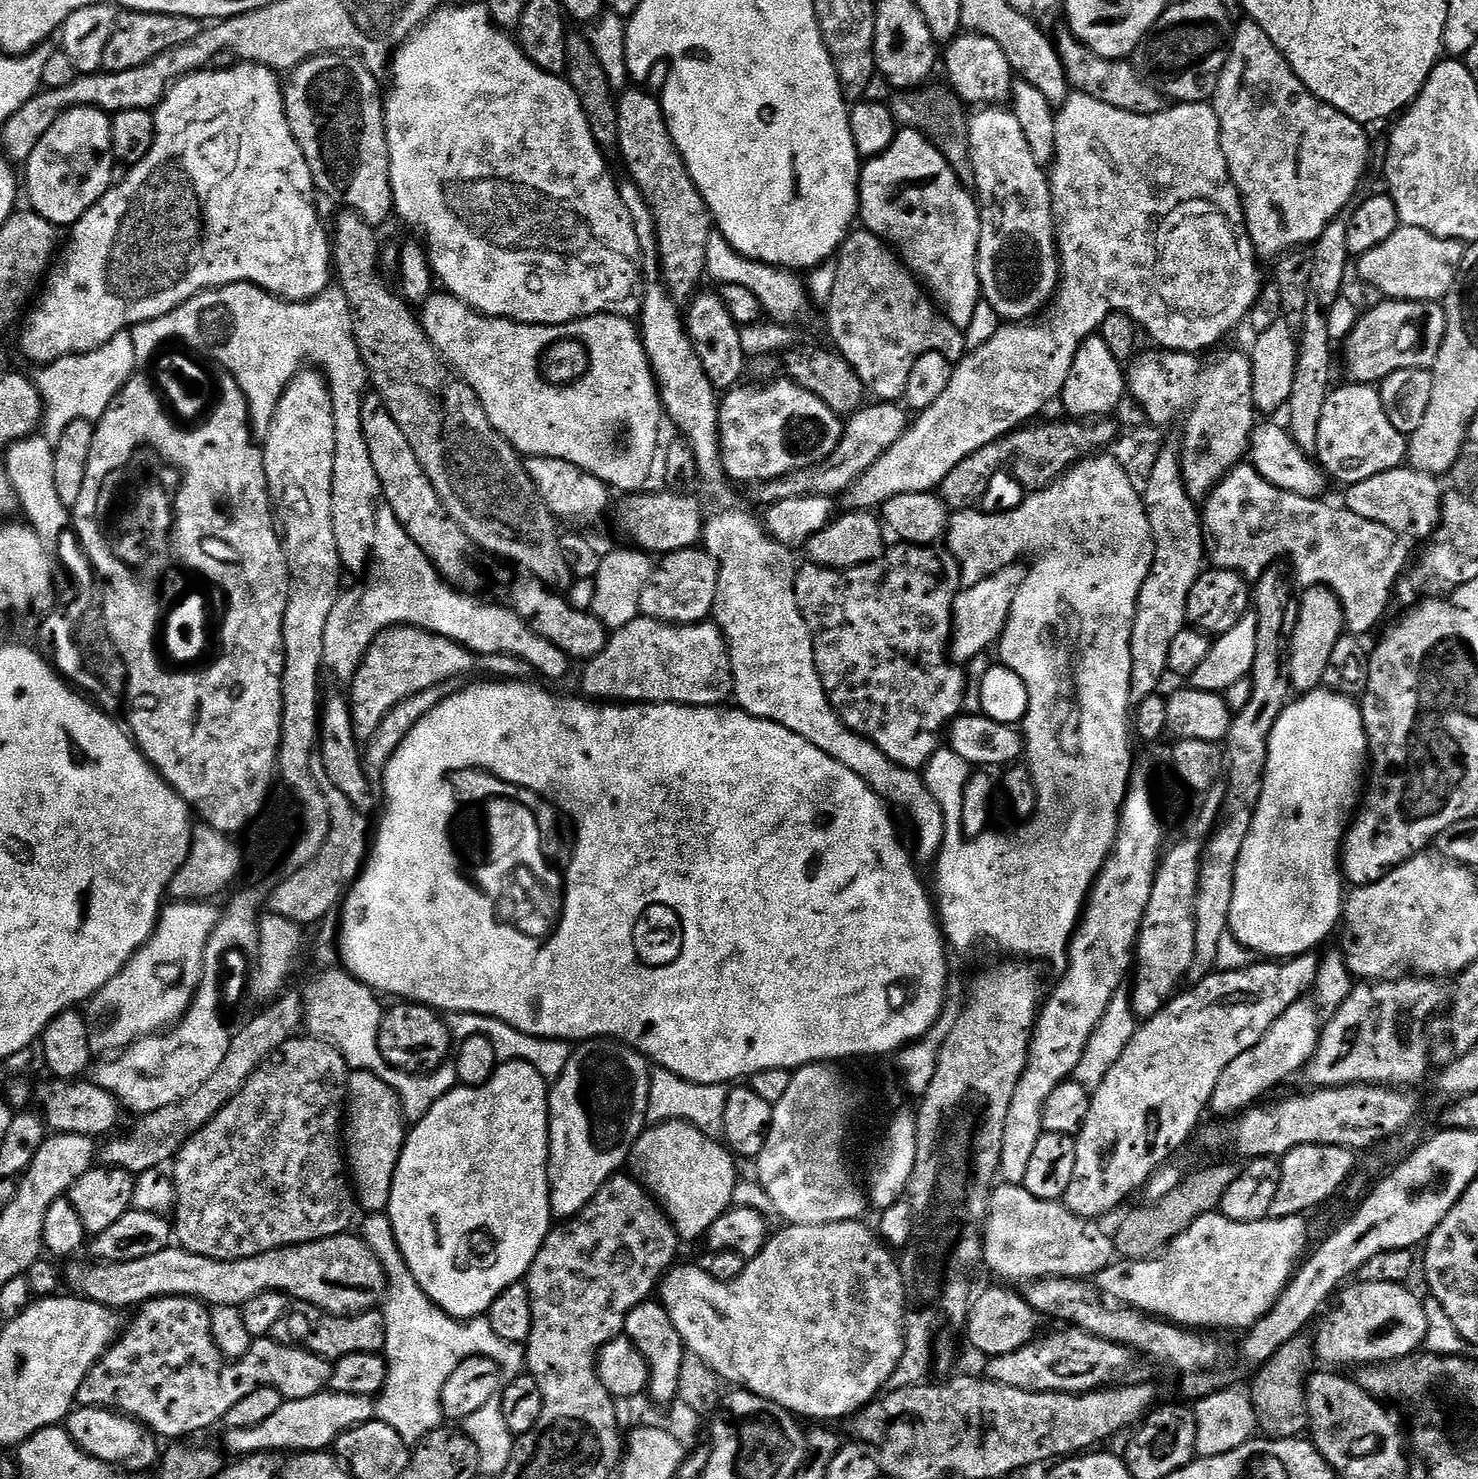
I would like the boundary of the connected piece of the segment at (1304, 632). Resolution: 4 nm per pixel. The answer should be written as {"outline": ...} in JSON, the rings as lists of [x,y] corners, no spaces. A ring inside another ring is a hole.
{"outline":[[[1309,588],[1299,597],[1298,622],[1294,626],[1292,647],[1288,649],[1288,683],[1296,694],[1317,691],[1323,685],[1323,675],[1330,654],[1341,636],[1345,635],[1344,612],[1336,603],[1335,596],[1327,590]]]}

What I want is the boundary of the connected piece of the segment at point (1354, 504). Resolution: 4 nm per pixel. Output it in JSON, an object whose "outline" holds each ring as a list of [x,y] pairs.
{"outline":[[[1407,466],[1384,471],[1372,478],[1347,487],[1344,506],[1367,521],[1378,522],[1401,536],[1407,536],[1412,530],[1420,537],[1431,537],[1440,522],[1440,505],[1443,501],[1443,489],[1439,479],[1414,471]]]}

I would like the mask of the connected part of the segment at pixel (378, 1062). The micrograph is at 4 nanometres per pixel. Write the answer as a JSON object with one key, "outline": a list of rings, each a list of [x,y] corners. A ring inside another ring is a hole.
{"outline":[[[328,968],[318,975],[302,990],[301,1000],[304,1003],[303,1025],[313,1039],[327,1040],[342,1053],[344,1061],[351,1071],[372,1072],[386,1086],[398,1094],[404,1111],[405,1121],[415,1122],[428,1113],[430,1106],[438,1102],[451,1088],[457,1087],[455,1063],[446,1062],[438,1070],[427,1072],[424,1076],[408,1076],[390,1068],[378,1050],[378,1030],[385,1009],[378,999],[379,995],[371,988],[356,980],[347,971],[340,968]]]}

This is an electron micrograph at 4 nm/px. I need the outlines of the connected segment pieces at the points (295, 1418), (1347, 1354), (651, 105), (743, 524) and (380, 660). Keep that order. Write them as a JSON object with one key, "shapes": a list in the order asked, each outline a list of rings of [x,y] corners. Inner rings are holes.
{"shapes":[[[[325,1390],[310,1398],[285,1400],[282,1406],[266,1422],[249,1428],[229,1428],[223,1434],[224,1444],[237,1457],[248,1456],[251,1452],[323,1452],[331,1449],[338,1437],[360,1424],[368,1424],[375,1417],[373,1397],[358,1394],[338,1394]]],[[[1369,1282],[1357,1283],[1355,1287],[1345,1287],[1327,1309],[1328,1317],[1326,1312],[1315,1325],[1314,1356],[1319,1363],[1320,1360],[1324,1363],[1321,1365],[1346,1370],[1344,1368],[1351,1364],[1389,1364],[1391,1360],[1406,1358],[1425,1347],[1427,1320],[1420,1296],[1416,1297],[1404,1284]]],[[[628,86],[619,93],[615,105],[618,124],[615,147],[628,167],[627,179],[638,186],[654,220],[662,283],[677,305],[687,305],[697,295],[700,279],[705,279],[708,270],[706,246],[714,230],[712,215],[672,140],[659,99],[643,92],[640,86]]],[[[724,508],[721,512],[716,512],[707,517],[704,521],[704,530],[702,533],[702,547],[705,552],[709,552],[720,569],[718,570],[718,590],[714,598],[714,606],[712,607],[712,616],[714,623],[720,627],[720,631],[724,634],[724,641],[728,644],[728,661],[732,664],[732,690],[734,700],[743,711],[750,716],[757,716],[760,720],[773,720],[775,724],[780,724],[786,730],[790,730],[794,734],[801,736],[806,742],[810,742],[814,746],[818,746],[818,750],[822,750],[830,758],[837,760],[842,766],[846,766],[858,774],[865,780],[877,796],[883,798],[889,805],[897,804],[900,808],[905,808],[908,811],[908,816],[912,819],[912,824],[916,827],[916,852],[914,848],[914,856],[917,861],[931,865],[936,859],[936,855],[940,853],[940,847],[944,841],[944,815],[940,809],[940,804],[932,795],[927,786],[924,785],[923,779],[915,771],[901,768],[899,765],[888,760],[884,754],[879,752],[876,747],[869,741],[864,739],[856,732],[851,732],[847,726],[840,721],[840,716],[833,710],[832,703],[828,701],[828,696],[824,693],[824,687],[820,681],[820,675],[816,669],[816,659],[812,650],[812,633],[808,630],[808,624],[802,618],[802,614],[796,605],[796,573],[798,571],[798,560],[795,560],[793,549],[783,548],[781,544],[772,539],[768,535],[763,523],[759,519],[756,520],[748,512],[739,512],[736,508]]],[[[397,625],[377,633],[372,639],[365,656],[361,657],[356,673],[350,680],[350,694],[348,703],[353,724],[353,734],[357,743],[365,744],[382,718],[399,702],[422,690],[433,686],[442,686],[449,679],[460,674],[470,674],[476,670],[480,672],[494,672],[502,678],[510,678],[515,674],[529,673],[531,668],[526,661],[517,656],[492,654],[476,655],[468,648],[462,647],[453,640],[434,635],[432,632],[422,631],[412,625]]]]}

